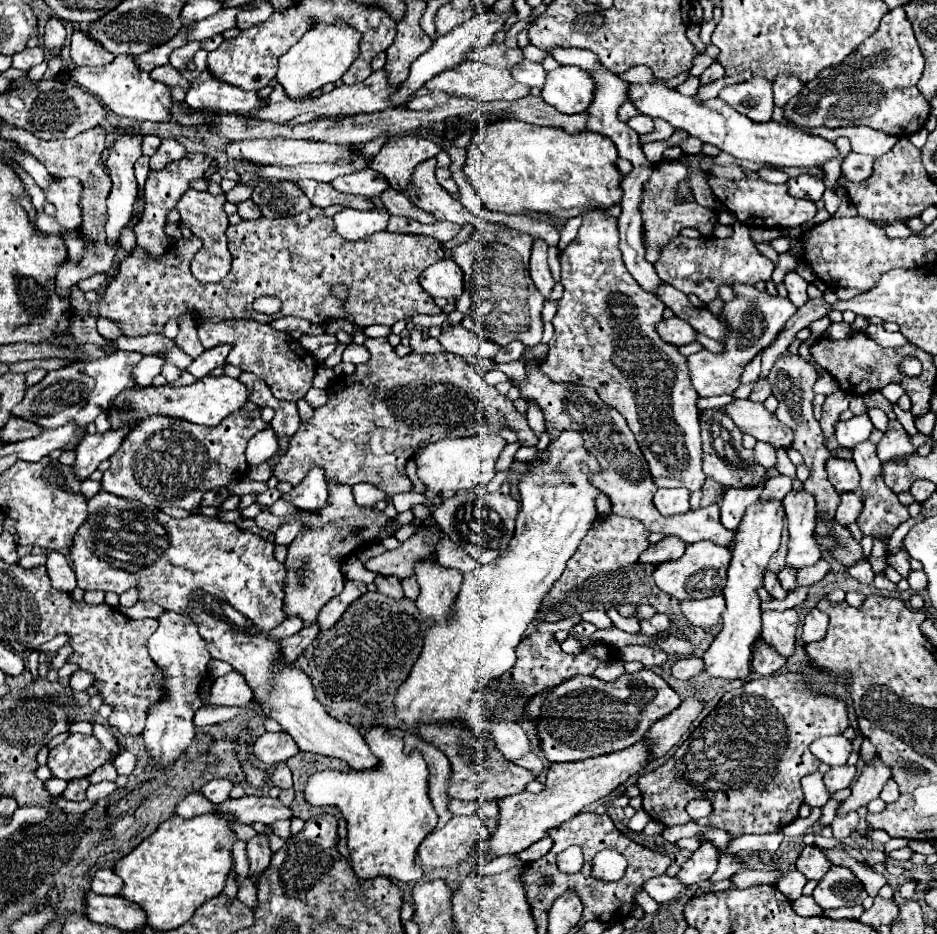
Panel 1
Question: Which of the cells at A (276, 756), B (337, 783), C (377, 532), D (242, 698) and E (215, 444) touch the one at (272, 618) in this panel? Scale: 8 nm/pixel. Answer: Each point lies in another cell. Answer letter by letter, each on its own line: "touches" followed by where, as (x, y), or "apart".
A: touches (293, 739)
B: touches (372, 752)
C: touches (283, 590)
D: touches (245, 680)
E: touches (130, 499)

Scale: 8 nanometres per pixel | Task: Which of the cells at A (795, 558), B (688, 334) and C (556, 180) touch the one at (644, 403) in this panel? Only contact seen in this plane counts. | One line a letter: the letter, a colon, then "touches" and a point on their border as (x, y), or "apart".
A: apart
B: touches (660, 335)
C: touches (593, 207)

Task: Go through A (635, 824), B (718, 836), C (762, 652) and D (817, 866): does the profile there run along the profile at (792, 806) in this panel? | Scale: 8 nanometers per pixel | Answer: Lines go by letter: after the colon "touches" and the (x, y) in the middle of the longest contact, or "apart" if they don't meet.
A: touches (647, 813)
B: touches (724, 830)
C: touches (771, 675)
D: apart

